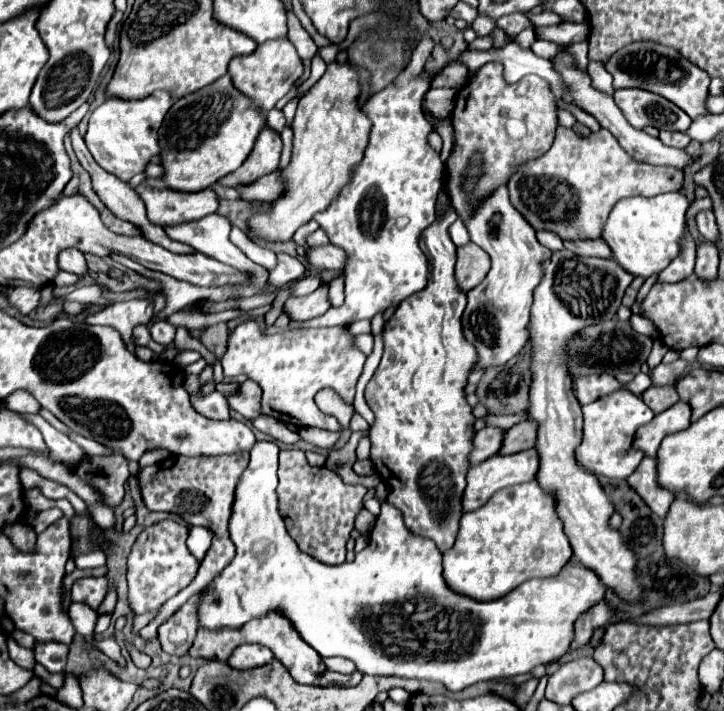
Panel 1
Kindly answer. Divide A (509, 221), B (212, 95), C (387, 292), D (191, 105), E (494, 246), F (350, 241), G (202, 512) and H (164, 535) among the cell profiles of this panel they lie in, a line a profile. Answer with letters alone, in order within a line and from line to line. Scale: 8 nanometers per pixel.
A E
B D
C F
G
H

